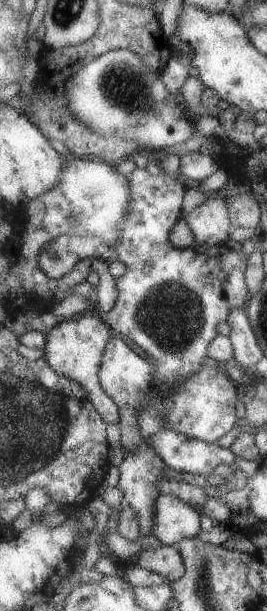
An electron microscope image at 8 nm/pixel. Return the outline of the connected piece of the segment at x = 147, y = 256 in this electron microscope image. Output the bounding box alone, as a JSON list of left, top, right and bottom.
[39,168,250,537]

